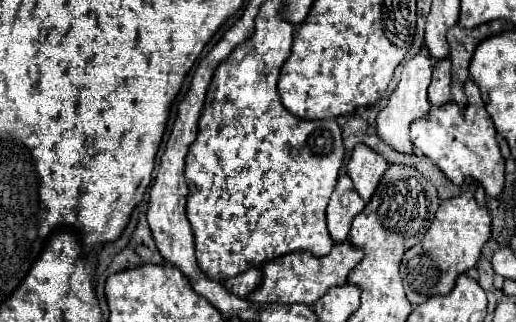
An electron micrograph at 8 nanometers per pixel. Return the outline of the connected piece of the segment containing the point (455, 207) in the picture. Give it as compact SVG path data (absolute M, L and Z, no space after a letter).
M470 189L458 197L442 201L424 239L412 249L408 249L402 257L400 275L404 281L408 301L412 305L420 305L434 293L442 295L448 293L454 287L456 277L476 265L484 243L490 239L490 233L492 233L490 209L486 205L478 205Z

